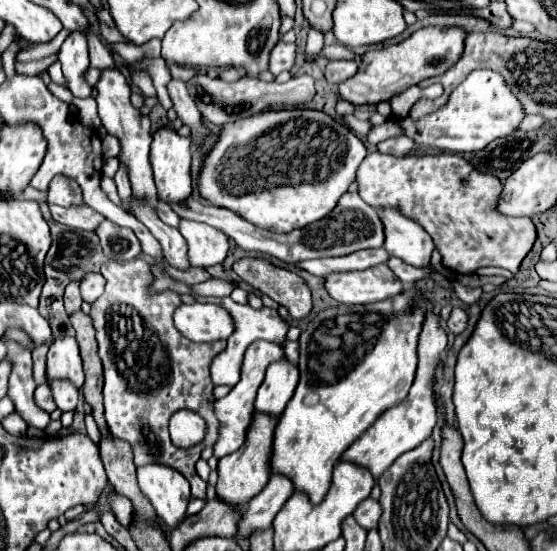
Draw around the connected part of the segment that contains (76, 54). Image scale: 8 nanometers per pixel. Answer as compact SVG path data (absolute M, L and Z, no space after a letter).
M80 30L72 32L72 36L62 44L60 64L62 64L62 72L66 78L68 90L76 98L88 98L92 92L92 86L84 78L88 72L88 66L90 66L88 42L86 42L84 32L80 32Z

